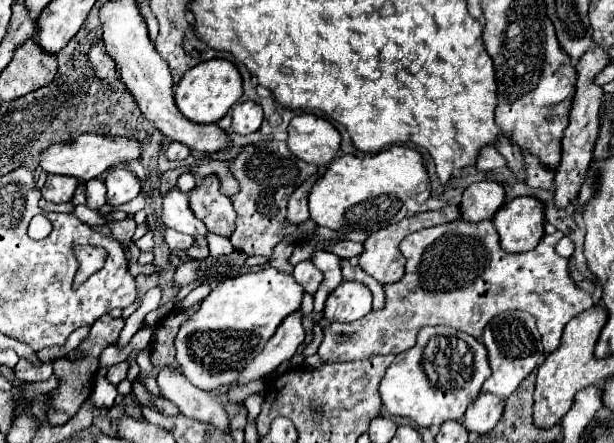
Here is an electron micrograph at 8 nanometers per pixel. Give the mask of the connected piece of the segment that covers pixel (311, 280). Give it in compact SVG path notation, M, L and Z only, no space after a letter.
M301 261L293 267L293 279L303 285L303 289L309 293L309 295L315 295L321 281L323 281L323 273L311 263L311 261Z

